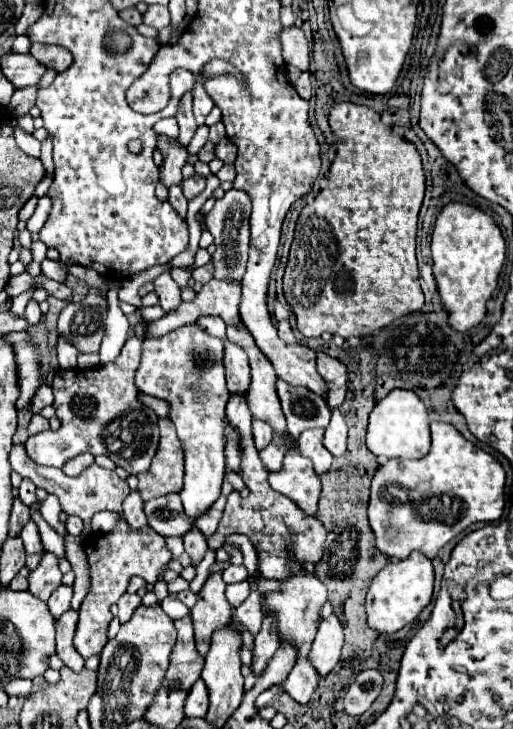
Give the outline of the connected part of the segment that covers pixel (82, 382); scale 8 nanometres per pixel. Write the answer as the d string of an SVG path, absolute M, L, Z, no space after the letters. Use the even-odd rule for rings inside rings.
M133 335L125 341L117 359L107 365L99 365L95 369L55 369L51 389L55 395L53 407L61 421L61 429L43 431L43 433L37 433L27 439L27 443L25 443L27 453L37 465L61 469L75 455L89 451L93 455L109 457L117 467L123 467L129 475L139 475L149 469L151 459L155 457L157 447L159 447L159 427L157 427L157 415L153 415L153 411L137 399L139 391L133 383L135 371L139 367L139 359L141 359L141 345L143 345L143 339Z

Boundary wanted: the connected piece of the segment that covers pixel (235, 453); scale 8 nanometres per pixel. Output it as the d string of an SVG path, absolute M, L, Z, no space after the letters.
M227 425L227 447L225 447L225 457L227 457L227 467L231 469L239 469L241 463L241 453L239 453L239 435L237 431Z

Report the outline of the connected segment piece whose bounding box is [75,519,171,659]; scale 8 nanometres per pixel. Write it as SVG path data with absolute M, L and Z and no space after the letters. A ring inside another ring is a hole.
M119 519L117 527L109 533L91 533L83 539L87 543L83 549L89 559L91 569L91 587L85 595L81 609L79 609L79 623L75 633L75 649L81 653L83 659L99 655L107 643L107 627L113 619L109 607L117 603L117 599L127 591L129 579L139 575L147 583L157 581L157 571L169 563L171 553L165 545L165 539L157 535L151 527L143 527L141 531L133 531L125 519Z

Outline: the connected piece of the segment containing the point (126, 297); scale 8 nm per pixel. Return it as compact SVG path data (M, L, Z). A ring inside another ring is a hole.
M157 265L157 267L151 267L149 271L143 271L143 273L137 273L137 275L129 277L129 279L125 279L125 281L123 281L123 287L121 287L121 291L119 291L119 299L121 299L121 301L127 301L127 303L131 303L131 305L135 305L137 309L141 309L143 305L141 305L141 301L137 301L137 289L139 289L143 283L147 283L147 281L153 281L157 275L161 275L161 273L167 271L167 269L169 269L167 265Z

